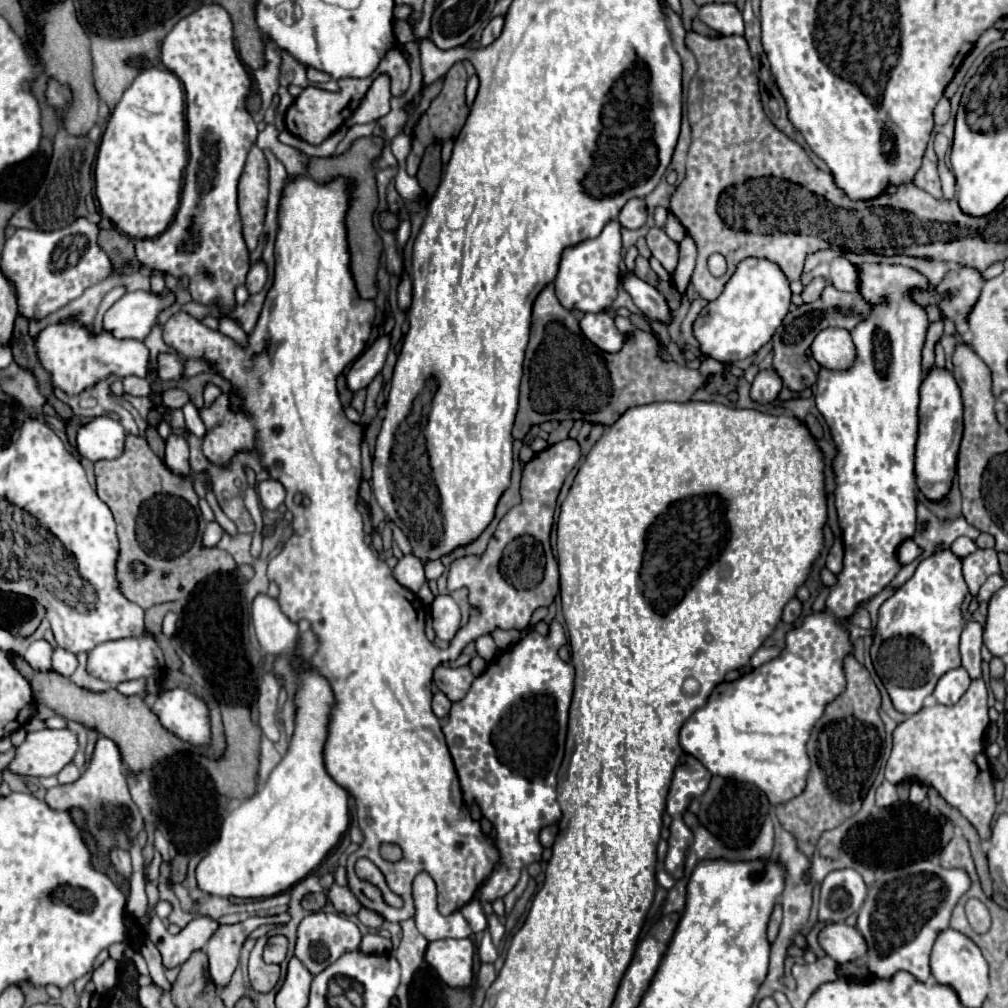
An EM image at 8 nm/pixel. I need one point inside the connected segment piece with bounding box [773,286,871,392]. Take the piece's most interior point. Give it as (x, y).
(790, 343)

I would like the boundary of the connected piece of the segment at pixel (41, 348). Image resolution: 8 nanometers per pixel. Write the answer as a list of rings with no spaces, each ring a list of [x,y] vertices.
[[[79,322],[45,328],[37,336],[37,356],[43,368],[53,376],[55,386],[71,396],[83,392],[85,388],[107,378],[109,374],[117,374],[119,378],[125,376],[145,378],[149,362],[149,350],[143,342],[113,338],[109,332],[93,336],[85,326],[79,326]]]

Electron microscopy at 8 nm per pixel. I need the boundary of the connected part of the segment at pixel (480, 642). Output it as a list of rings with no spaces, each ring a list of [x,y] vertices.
[[[489,634],[479,636],[477,642],[475,642],[475,646],[477,646],[477,654],[479,654],[485,662],[489,662],[489,660],[495,656],[497,646],[495,646],[495,642],[493,642],[493,638],[491,638]]]

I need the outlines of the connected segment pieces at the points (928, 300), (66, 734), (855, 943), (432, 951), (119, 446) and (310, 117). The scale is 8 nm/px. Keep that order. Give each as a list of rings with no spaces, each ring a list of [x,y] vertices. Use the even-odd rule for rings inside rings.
[[[953,266],[945,280],[937,288],[927,292],[917,292],[915,300],[921,306],[935,304],[945,320],[951,320],[957,326],[959,334],[967,332],[967,314],[975,306],[983,280],[977,270],[967,266]]]
[[[39,730],[29,732],[23,744],[15,748],[9,770],[21,776],[57,776],[59,770],[73,760],[77,752],[77,736],[71,730]]]
[[[841,922],[827,924],[819,932],[819,944],[839,964],[851,962],[855,956],[863,956],[867,952],[861,932]]]
[[[443,938],[429,942],[425,960],[451,988],[467,988],[473,982],[473,942],[469,938]]]
[[[97,416],[77,432],[77,450],[89,460],[113,460],[125,448],[125,430],[111,416]]]
[[[307,86],[303,88],[303,92],[299,94],[299,98],[289,106],[287,114],[285,114],[285,126],[287,130],[305,140],[307,144],[321,144],[325,142],[347,118],[351,118],[351,114],[357,110],[359,104],[353,104],[353,100],[349,100],[349,92],[327,92],[327,90],[319,90],[315,86]]]

